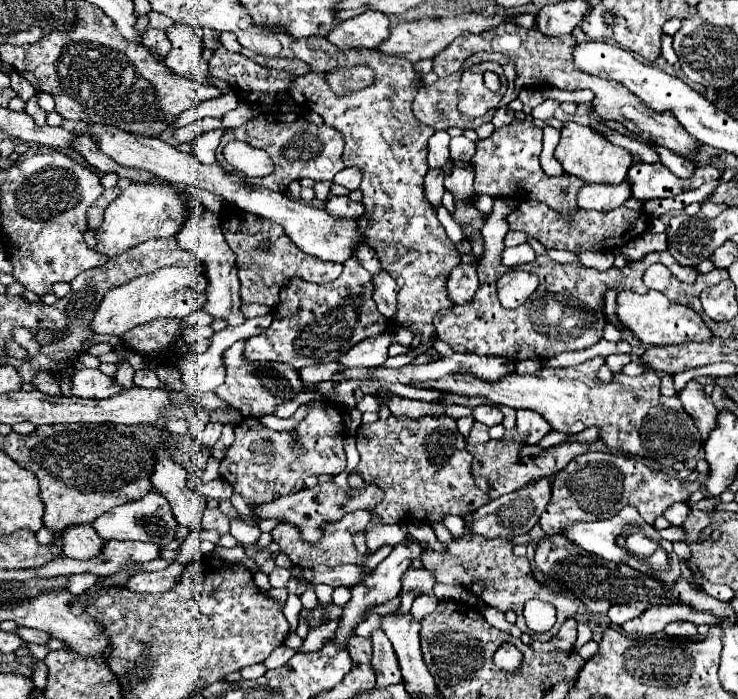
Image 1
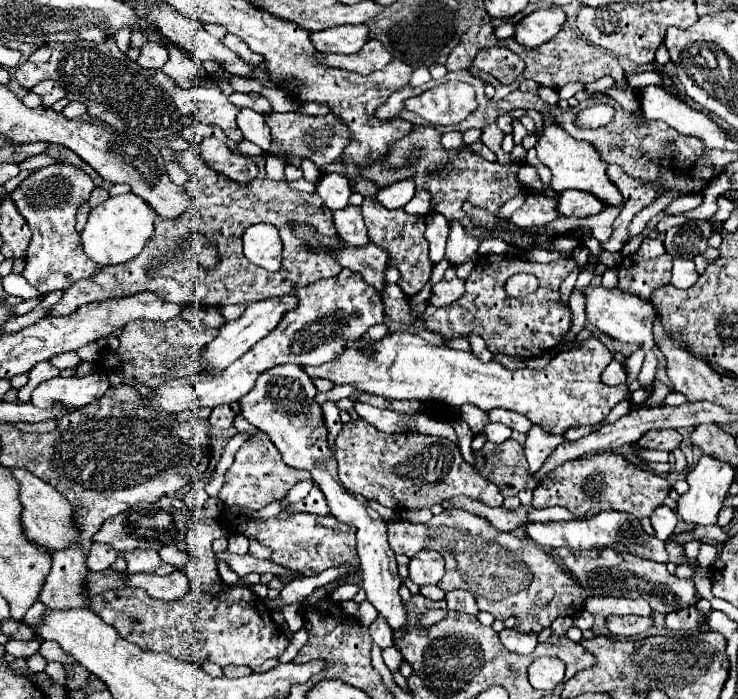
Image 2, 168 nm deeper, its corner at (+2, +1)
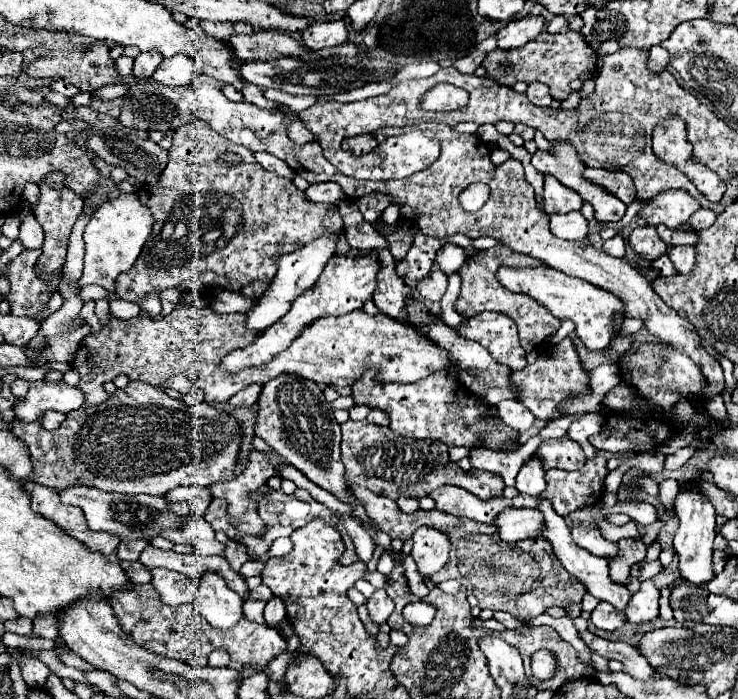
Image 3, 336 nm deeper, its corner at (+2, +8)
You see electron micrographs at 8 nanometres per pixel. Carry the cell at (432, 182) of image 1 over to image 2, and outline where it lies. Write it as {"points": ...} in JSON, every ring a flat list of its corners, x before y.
{"points":[[417,190,415,196,405,204,405,210,411,214,429,214,431,212,431,192,429,190]]}

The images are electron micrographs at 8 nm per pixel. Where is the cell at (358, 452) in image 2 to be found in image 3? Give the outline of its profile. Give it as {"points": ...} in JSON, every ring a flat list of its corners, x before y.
{"points":[[345,421,341,425,343,441,341,441,341,461,345,465,345,479,357,485,371,489,377,495,399,499,399,497,415,497,421,499,429,495,433,489,441,485,463,487,475,497,487,501,493,497,501,497,505,483,499,475,489,471,461,471,449,461,449,447,441,441,427,439,407,439,389,427,373,425,369,421]]}

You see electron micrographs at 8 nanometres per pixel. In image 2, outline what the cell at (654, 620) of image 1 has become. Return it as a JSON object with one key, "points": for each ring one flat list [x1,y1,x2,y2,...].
{"points":[[609,616,607,628,613,636,633,638,653,626,653,616]]}

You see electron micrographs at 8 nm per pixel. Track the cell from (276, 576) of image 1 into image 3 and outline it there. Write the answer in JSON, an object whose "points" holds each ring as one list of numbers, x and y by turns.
{"points":[[247,561,241,569,239,569,239,573,243,575,243,577,251,577,251,575,259,575,261,571,263,571,263,565,265,563,261,563,261,561]]}

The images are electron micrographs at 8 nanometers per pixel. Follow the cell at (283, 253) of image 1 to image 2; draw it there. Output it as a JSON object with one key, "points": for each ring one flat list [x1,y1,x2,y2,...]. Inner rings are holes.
{"points":[[193,124,183,128,183,138,191,144,189,150,183,150,177,154,179,164,189,174,189,182,185,184,187,194,191,194,191,210,187,210,187,216,179,216,179,220,155,220,155,232,141,250,141,254,125,264,105,266,95,276,89,276,85,280,75,282,67,290,63,290,61,302,57,302,47,316,69,316,79,306,105,300,105,298,121,298,131,296,137,292,157,292,163,300,169,302,181,302,181,304,193,304,201,302,205,298,205,304,209,306,225,306,225,304,255,304,267,298,281,298,289,292,297,290,299,286,309,286,317,280,337,276,341,272,341,266,331,260,331,256,315,256,307,252,307,246,303,240,295,238,291,232,291,222,311,222,315,228,319,228,319,234,323,240,331,240,331,244,337,244,337,232,335,224,331,220,331,210,323,204,323,200,313,192,297,192,289,188,285,182,275,182,267,178,265,170,265,158,259,156,259,174,249,184,225,184,221,182,211,168,201,158,201,142,203,142,203,124],[203,214,203,228,205,234,211,236,219,244,219,268,215,272,207,272,191,260,193,256,193,234,189,232,189,222,193,218,201,218],[259,222,273,224,283,240,283,268,277,272,267,272,265,268,259,268,257,264,251,264,241,246,243,232]]}

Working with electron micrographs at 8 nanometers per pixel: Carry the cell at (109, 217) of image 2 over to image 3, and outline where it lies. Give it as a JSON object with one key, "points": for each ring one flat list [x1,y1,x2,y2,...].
{"points":[[135,193,129,195,121,195,117,199,109,199,107,203,103,203,93,215,91,221,85,227,85,269,83,269,83,277,79,280,79,286,85,286,87,283,95,283,105,287,107,291,115,291,115,279,121,273,127,273,149,233,151,233,151,225,153,225,153,217,151,213,147,213,147,209,143,209,143,205,139,205,139,199,135,197]]}

